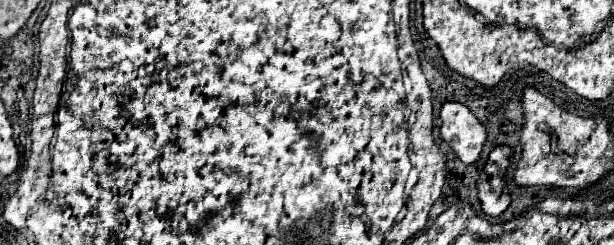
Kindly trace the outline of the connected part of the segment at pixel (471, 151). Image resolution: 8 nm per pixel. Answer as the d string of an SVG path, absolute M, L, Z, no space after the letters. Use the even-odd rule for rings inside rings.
M445 101L441 105L439 119L439 137L455 151L455 155L465 165L475 163L487 137L485 127L479 123L479 119L457 101Z

